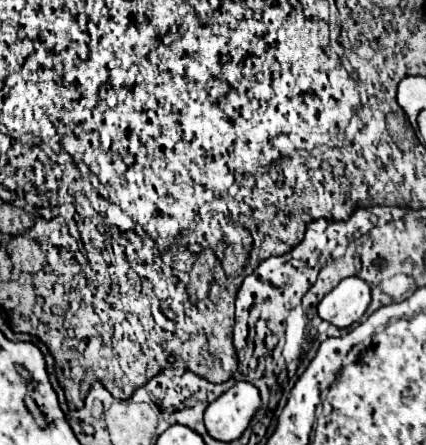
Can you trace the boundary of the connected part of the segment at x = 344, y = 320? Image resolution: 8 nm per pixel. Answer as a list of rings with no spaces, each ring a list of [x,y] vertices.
[[[345,278],[341,280],[317,306],[317,314],[321,320],[337,326],[349,328],[359,322],[371,302],[369,286],[361,278]]]

